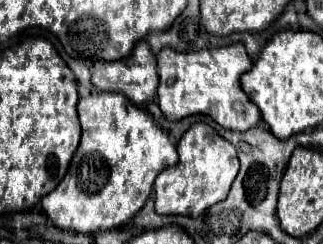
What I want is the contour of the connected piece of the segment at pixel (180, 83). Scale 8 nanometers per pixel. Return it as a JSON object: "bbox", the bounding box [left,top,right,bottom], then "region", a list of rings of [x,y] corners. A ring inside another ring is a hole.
{"bbox":[157,42,261,130],"region":[[[241,42],[213,50],[199,52],[177,52],[163,48],[157,54],[159,66],[159,88],[157,104],[167,120],[181,120],[191,114],[211,116],[219,126],[229,130],[249,130],[261,120],[259,108],[247,98],[239,86],[239,76],[251,68],[251,58]]]}

